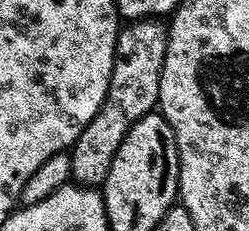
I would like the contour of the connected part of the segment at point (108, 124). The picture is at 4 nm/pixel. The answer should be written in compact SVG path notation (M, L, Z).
M157 18L134 20L119 29L106 102L96 116L92 116L88 128L80 132L70 154L70 173L75 183L91 188L101 187L129 130L157 107L167 37L167 27Z

